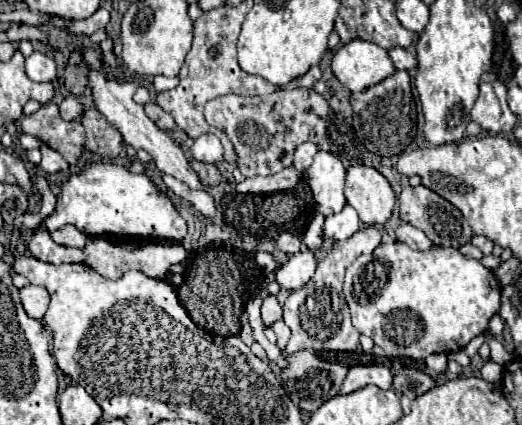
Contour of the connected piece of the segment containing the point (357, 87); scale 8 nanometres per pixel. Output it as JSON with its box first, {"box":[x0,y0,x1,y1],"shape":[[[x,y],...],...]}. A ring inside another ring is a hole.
{"box":[331,41,395,91],"shape":[[[369,41],[339,45],[333,53],[331,69],[349,91],[363,91],[395,73],[395,65],[385,49]]]}

